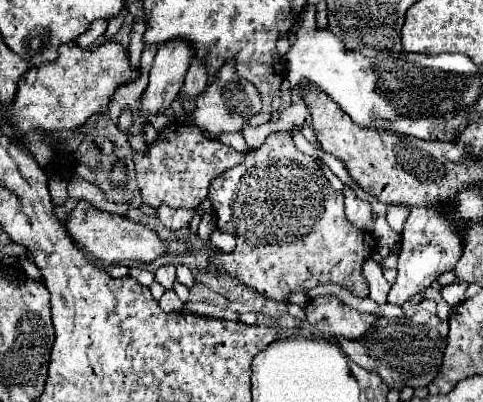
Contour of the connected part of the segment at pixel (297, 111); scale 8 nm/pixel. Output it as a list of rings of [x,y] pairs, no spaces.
[[[303,102],[287,106],[281,112],[281,118],[269,130],[287,130],[287,126],[293,126],[293,124],[307,124],[309,126],[309,110]]]

